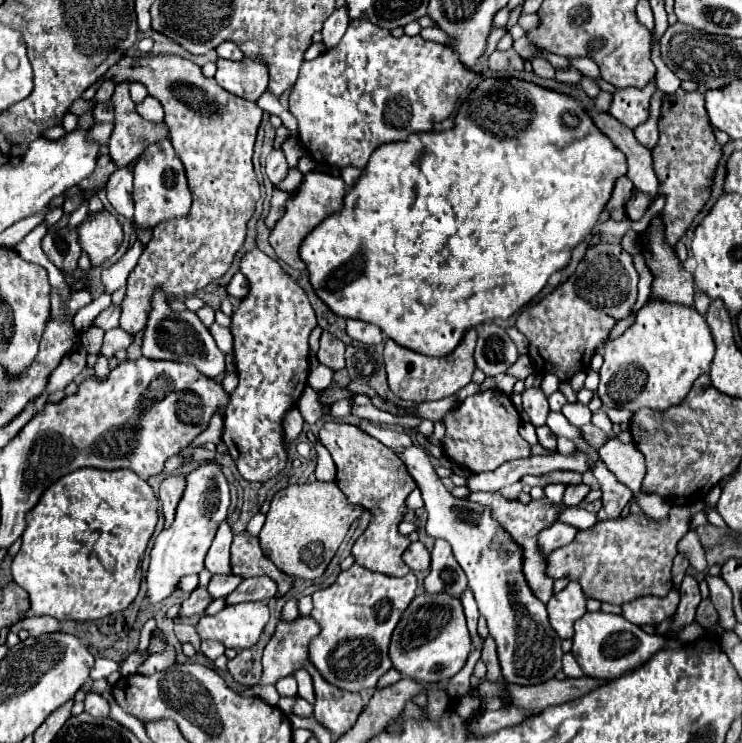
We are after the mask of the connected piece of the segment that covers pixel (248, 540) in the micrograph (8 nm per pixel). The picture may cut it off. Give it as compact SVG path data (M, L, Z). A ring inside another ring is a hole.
M248 531L234 535L232 547L230 547L230 569L232 569L232 575L244 577L244 579L254 575L268 575L278 585L278 591L274 595L276 599L288 595L294 583L290 575L276 569L276 565L262 553L258 537L250 535Z

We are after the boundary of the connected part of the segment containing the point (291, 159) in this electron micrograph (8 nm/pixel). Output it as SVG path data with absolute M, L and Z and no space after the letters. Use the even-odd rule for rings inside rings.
M298 137L287 138L282 146L289 168L297 166L300 157L306 153L306 149Z

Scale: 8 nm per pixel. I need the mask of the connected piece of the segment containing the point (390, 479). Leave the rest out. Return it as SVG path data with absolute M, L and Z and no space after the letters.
M324 423L318 433L318 441L330 451L336 463L336 485L340 491L348 497L350 503L370 511L370 523L366 531L352 545L354 561L374 573L384 573L390 577L406 575L410 569L402 561L402 553L410 545L410 539L400 535L398 525L408 509L406 497L416 489L416 483L410 479L408 471L404 471L398 455L350 423Z

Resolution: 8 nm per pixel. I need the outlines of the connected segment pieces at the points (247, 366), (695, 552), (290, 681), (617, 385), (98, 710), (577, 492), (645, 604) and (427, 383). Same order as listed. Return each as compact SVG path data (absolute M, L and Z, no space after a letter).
M260 249L242 255L240 271L246 275L250 291L232 313L230 323L240 383L230 395L222 441L240 475L246 481L264 483L286 465L282 419L300 399L308 381L308 337L316 327L316 315L302 287Z
M688 531L688 533L680 539L678 551L690 559L692 567L694 567L698 573L704 573L704 571L706 571L706 565L708 565L708 563L706 563L706 557L704 557L704 549L702 549L700 539L698 539L698 535L696 535L694 531Z
M292 675L280 679L276 683L276 691L282 695L282 697L296 697L296 679Z
M652 299L636 313L634 323L618 339L606 343L602 355L604 363L600 367L598 395L604 407L628 409L632 413L642 407L668 409L684 401L698 375L710 371L710 363L714 359L714 337L706 319L694 307L670 303L666 299Z
M90 693L84 703L86 703L86 711L88 711L90 715L94 715L94 717L106 717L106 715L110 713L108 701L102 699L102 697L96 695L96 693Z
M580 483L580 485L568 485L566 491L564 491L564 505L578 505L586 495L588 495L590 487Z
M672 589L664 599L660 599L660 597L640 597L632 603L624 605L622 613L630 623L656 625L656 623L662 623L664 619L668 619L676 613L678 599L680 599L678 591Z
M470 329L460 345L446 357L424 357L420 353L414 353L410 349L400 347L392 339L384 345L384 363L388 373L388 385L390 391L404 401L412 403L424 403L424 401L438 401L448 395L456 395L464 385L472 381L472 373L476 369L474 363L474 347L476 347L476 329Z

